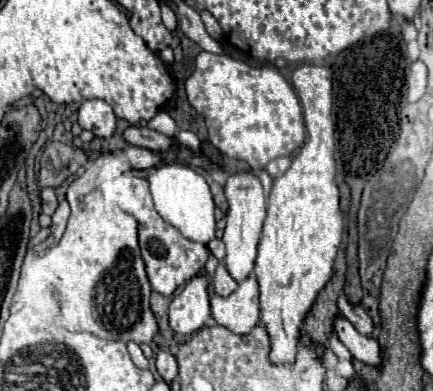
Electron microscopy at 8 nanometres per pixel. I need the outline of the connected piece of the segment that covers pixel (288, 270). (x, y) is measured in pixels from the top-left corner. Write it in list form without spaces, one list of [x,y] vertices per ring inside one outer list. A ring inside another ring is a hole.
[[[303,65],[291,77],[301,107],[305,109],[303,117],[307,141],[293,159],[291,169],[273,181],[273,191],[269,195],[271,207],[267,207],[267,219],[255,261],[255,275],[261,291],[261,323],[265,325],[271,341],[269,359],[275,365],[291,365],[295,361],[297,347],[303,337],[303,323],[319,291],[331,279],[333,261],[343,239],[333,159],[335,139],[331,121],[331,77],[333,71],[325,65]]]

